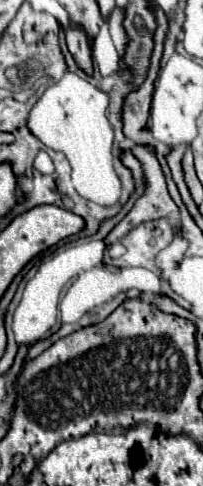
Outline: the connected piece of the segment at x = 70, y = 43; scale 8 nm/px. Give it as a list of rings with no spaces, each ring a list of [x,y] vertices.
[[[69,27],[65,33],[65,41],[67,41],[67,47],[69,47],[77,67],[85,75],[91,77],[93,75],[93,61],[91,61],[91,45],[89,45],[87,35],[77,27]]]

